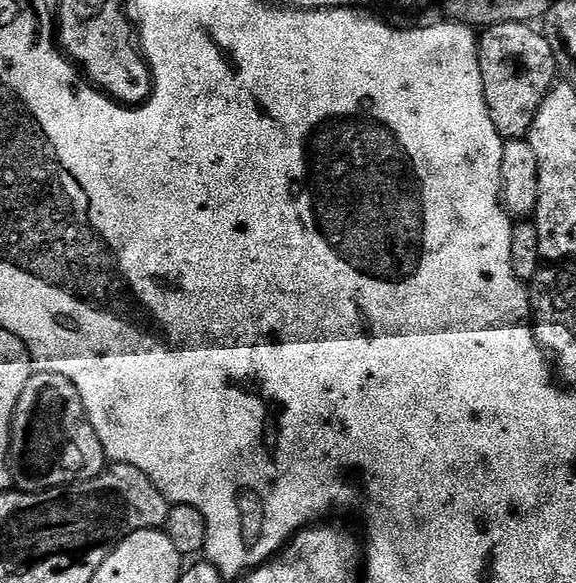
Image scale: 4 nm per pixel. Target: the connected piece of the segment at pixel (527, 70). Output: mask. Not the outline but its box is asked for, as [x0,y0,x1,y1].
[477,22,559,140]

